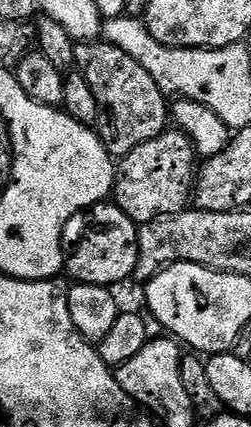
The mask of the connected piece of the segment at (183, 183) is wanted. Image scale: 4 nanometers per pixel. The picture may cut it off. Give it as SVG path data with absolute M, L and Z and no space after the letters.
M169 127L119 158L116 183L111 191L114 204L126 211L137 226L150 223L150 219L158 219L162 215L180 213L189 208L193 200L197 168L196 147L191 139L181 129Z

